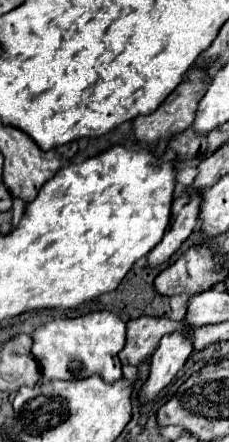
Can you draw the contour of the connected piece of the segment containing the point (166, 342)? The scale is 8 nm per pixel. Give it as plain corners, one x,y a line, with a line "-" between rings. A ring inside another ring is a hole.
180,333
164,335
156,353
150,359
150,375
138,393
138,403
150,403
176,377
190,357
192,347

